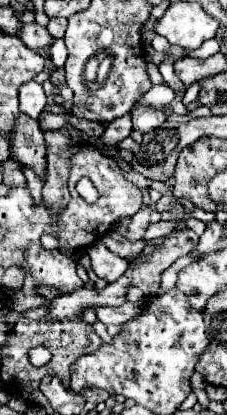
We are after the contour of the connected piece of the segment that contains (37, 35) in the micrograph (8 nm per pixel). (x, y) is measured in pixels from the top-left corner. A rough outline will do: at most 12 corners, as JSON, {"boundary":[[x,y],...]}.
{"boundary":[[21,24],[17,34],[27,48],[43,54],[43,48],[53,42],[47,28]]}

